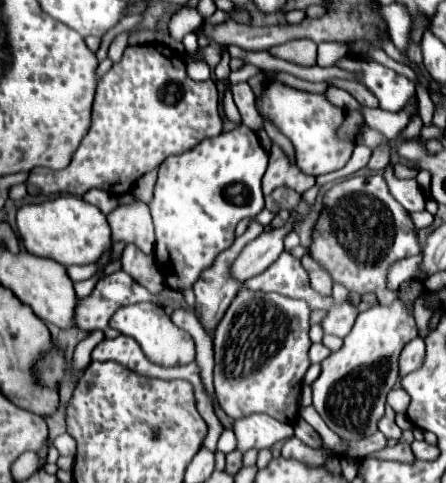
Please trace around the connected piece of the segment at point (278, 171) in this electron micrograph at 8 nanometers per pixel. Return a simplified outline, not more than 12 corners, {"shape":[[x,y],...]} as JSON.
{"shape":[[270,149],[270,163],[262,179],[264,195],[292,179],[292,165],[278,149]]}

